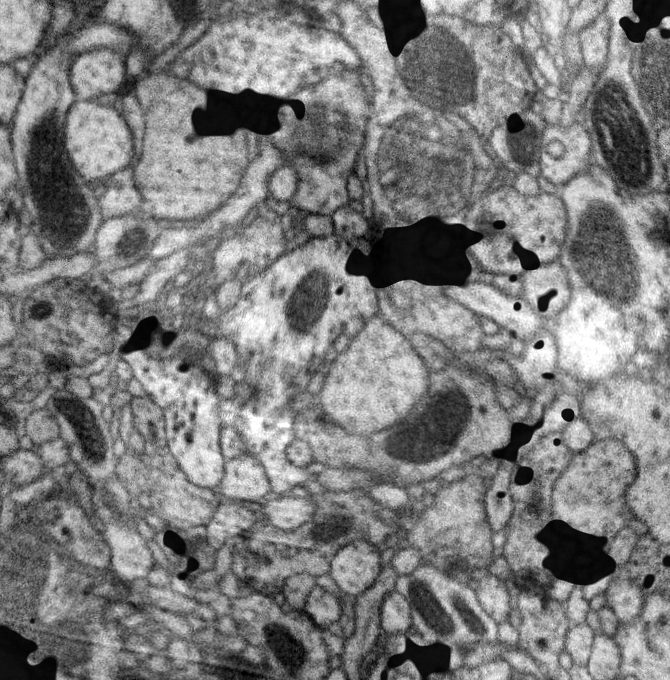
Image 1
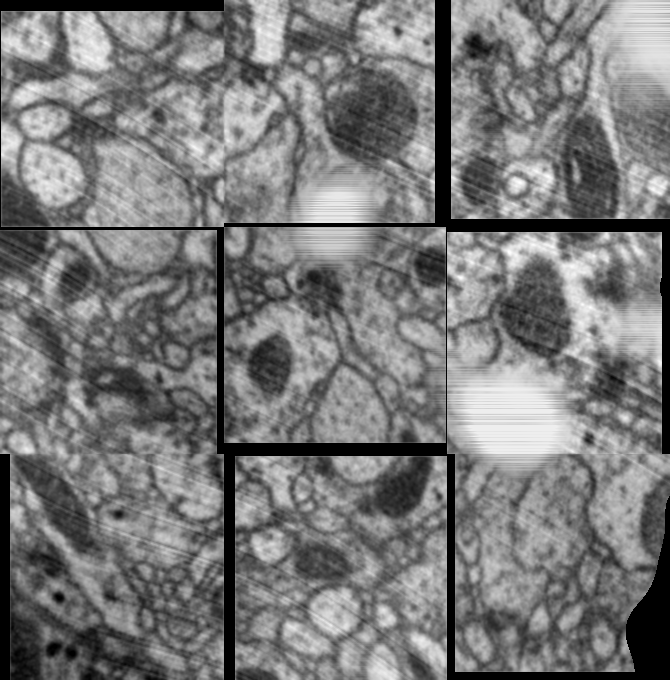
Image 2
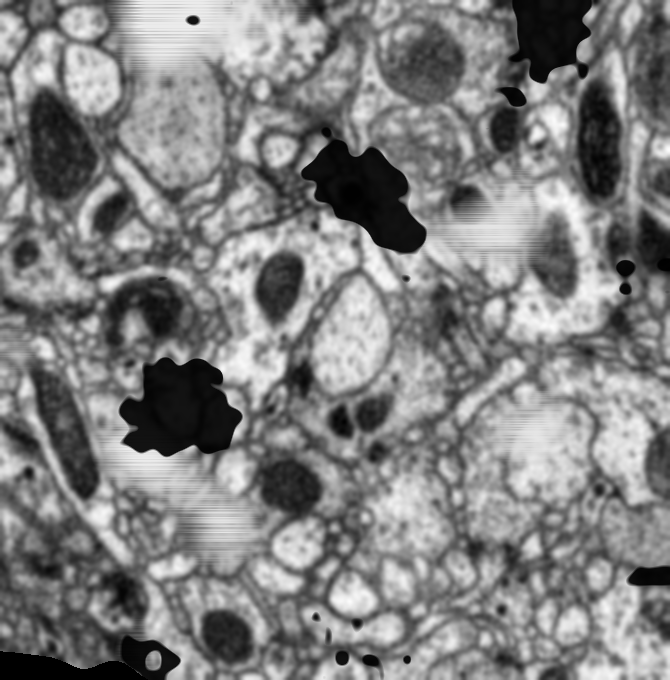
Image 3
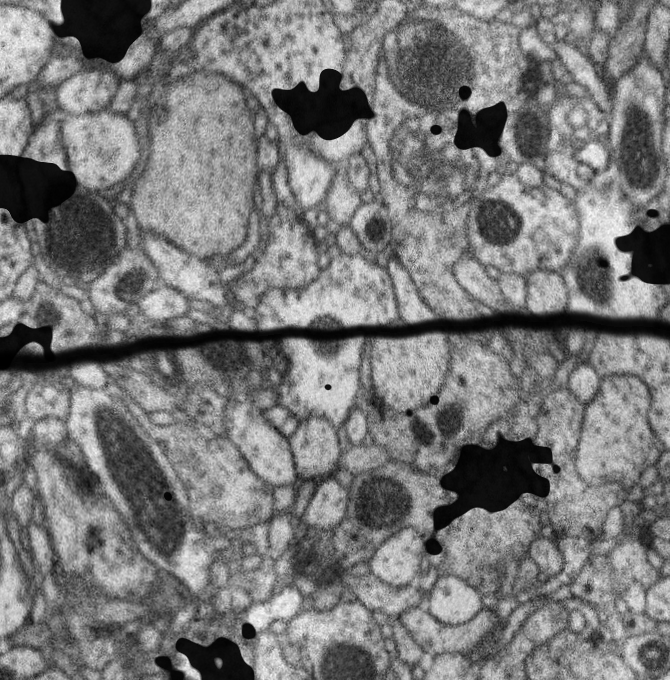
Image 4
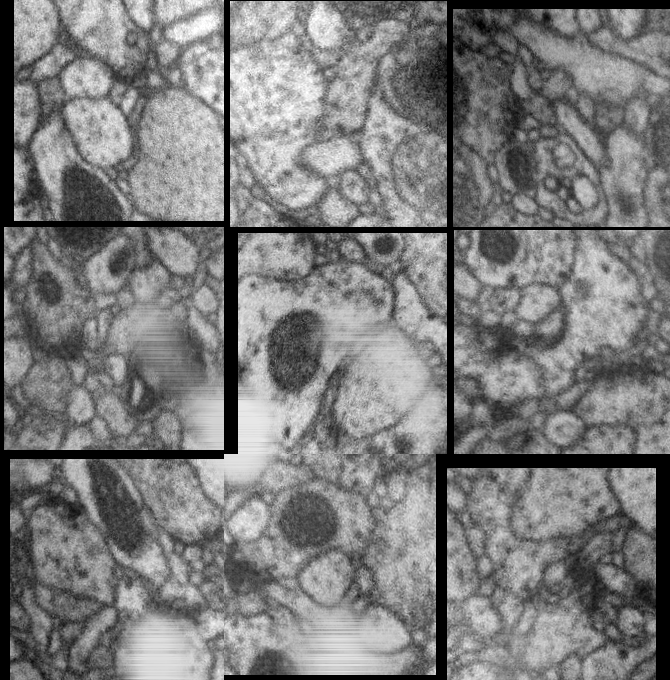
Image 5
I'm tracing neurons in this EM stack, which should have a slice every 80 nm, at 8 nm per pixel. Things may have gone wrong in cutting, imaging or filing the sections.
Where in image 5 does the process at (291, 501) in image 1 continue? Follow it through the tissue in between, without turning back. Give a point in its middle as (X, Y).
(252, 520)

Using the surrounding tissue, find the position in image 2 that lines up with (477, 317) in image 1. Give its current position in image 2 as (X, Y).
(427, 354)

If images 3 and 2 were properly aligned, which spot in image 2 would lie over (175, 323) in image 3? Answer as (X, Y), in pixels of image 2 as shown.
(156, 420)

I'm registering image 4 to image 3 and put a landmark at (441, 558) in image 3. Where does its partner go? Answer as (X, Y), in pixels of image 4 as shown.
(527, 549)

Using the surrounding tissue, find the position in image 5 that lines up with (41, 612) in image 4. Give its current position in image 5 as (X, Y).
(16, 602)

